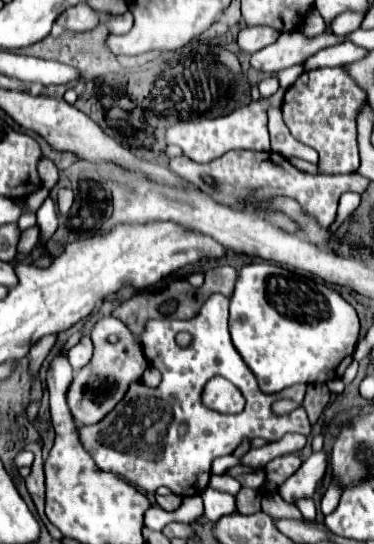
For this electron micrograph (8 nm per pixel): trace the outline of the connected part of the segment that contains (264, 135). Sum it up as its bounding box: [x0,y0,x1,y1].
[166,88,284,162]

